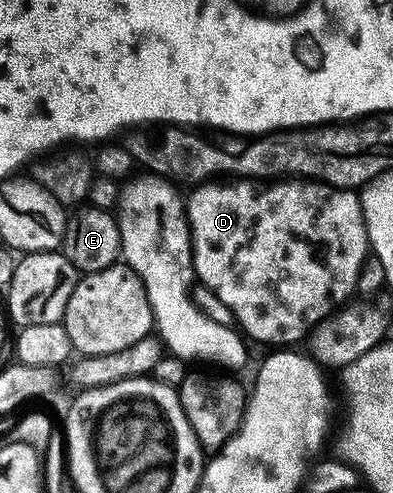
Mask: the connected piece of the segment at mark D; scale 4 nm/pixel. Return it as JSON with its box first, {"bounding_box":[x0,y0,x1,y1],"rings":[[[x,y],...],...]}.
{"bounding_box":[185,179,371,347],"rings":[[[226,179],[221,183],[207,183],[191,188],[190,198],[185,198],[186,220],[190,223],[190,250],[194,252],[194,276],[205,288],[211,289],[236,315],[237,328],[251,342],[263,341],[266,347],[294,347],[297,341],[305,342],[317,325],[335,316],[351,300],[354,288],[362,277],[362,264],[366,253],[371,252],[370,240],[366,234],[366,224],[362,214],[362,198],[353,189],[333,189],[323,181],[305,179],[279,179],[273,183],[259,183],[249,179]]]}

